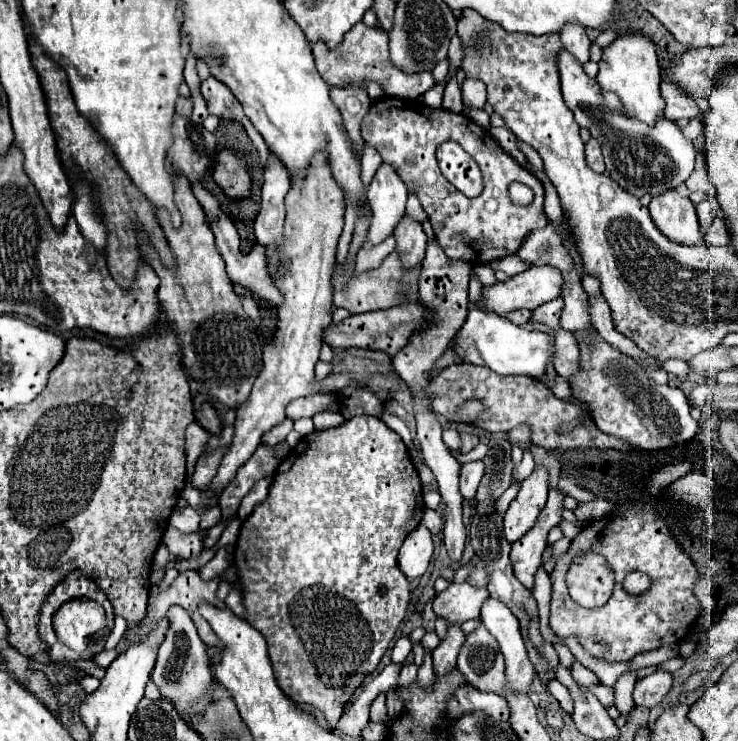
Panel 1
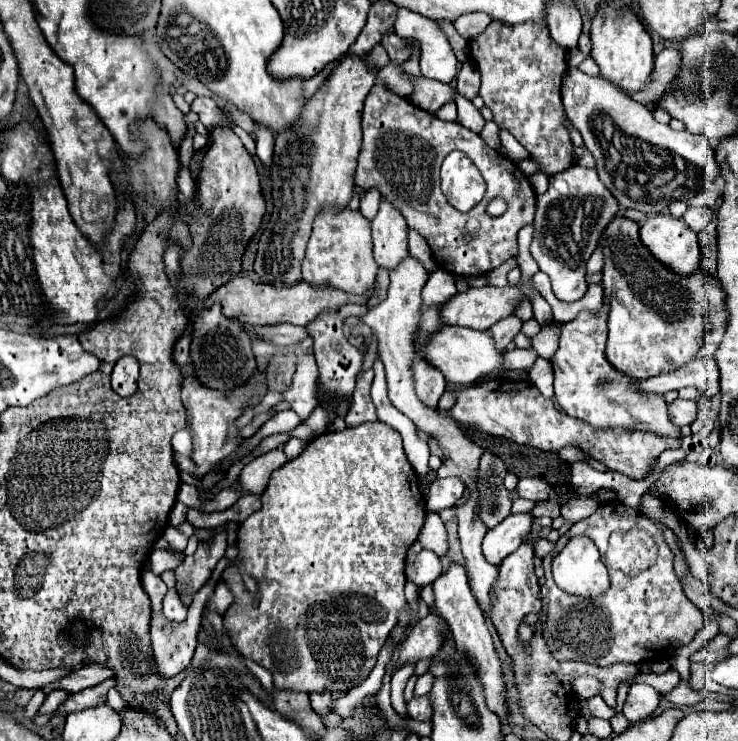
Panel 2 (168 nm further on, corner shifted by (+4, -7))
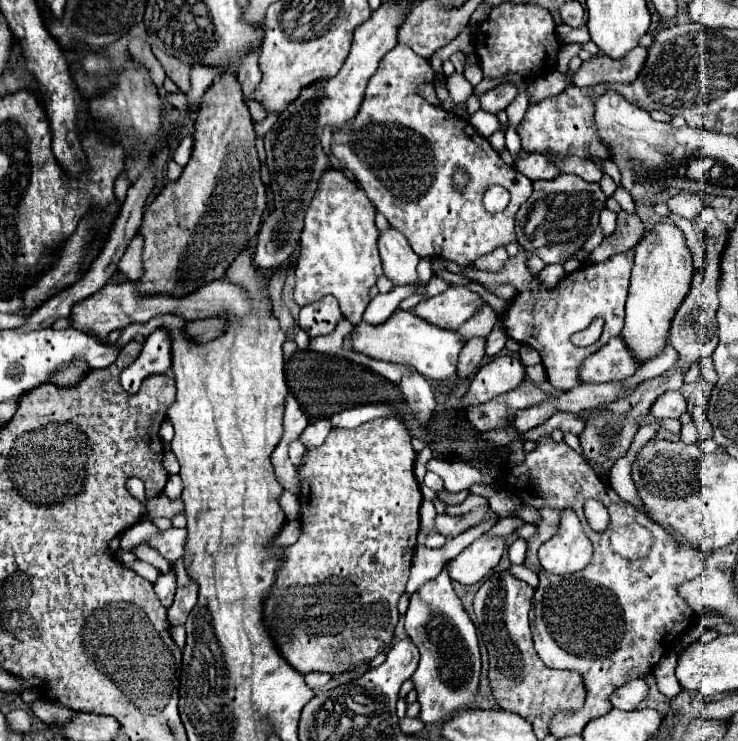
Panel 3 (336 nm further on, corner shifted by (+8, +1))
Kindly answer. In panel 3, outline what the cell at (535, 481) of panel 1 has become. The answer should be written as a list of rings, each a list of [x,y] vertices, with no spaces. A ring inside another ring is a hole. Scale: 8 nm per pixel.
[[[481,536],[449,562],[449,576],[465,586],[479,582],[497,566],[505,550],[505,536]]]

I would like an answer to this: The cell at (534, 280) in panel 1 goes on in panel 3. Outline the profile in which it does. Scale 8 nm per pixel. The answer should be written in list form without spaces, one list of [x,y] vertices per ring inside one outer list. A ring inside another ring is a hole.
[[[449,286],[443,294],[419,302],[413,312],[439,328],[457,330],[473,318],[483,304],[485,300],[477,292],[471,292],[465,286]]]

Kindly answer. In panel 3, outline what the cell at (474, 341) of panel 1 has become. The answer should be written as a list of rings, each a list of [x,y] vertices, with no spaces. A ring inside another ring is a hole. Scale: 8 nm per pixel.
[[[395,310],[393,316],[381,326],[371,326],[367,322],[361,322],[351,332],[351,344],[353,344],[353,350],[363,352],[371,358],[397,362],[397,364],[403,362],[403,364],[417,368],[417,372],[423,374],[425,378],[443,382],[443,380],[455,380],[459,354],[463,346],[467,344],[467,340],[459,336],[459,332],[437,328],[435,324],[415,316],[413,312]]]

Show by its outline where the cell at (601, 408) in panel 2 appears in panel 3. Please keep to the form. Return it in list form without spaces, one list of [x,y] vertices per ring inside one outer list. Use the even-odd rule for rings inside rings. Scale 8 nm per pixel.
[[[633,250],[623,254],[615,254],[601,264],[583,264],[573,274],[565,276],[553,290],[545,290],[537,284],[537,278],[529,274],[525,266],[525,254],[519,252],[515,258],[509,258],[505,268],[497,274],[477,270],[475,266],[467,266],[465,276],[477,280],[485,286],[499,286],[511,284],[517,288],[517,298],[513,300],[511,308],[505,312],[503,326],[511,338],[521,344],[533,346],[543,360],[549,384],[559,390],[567,392],[581,382],[579,368],[585,358],[595,354],[595,344],[587,348],[579,348],[571,344],[571,336],[579,332],[579,328],[587,328],[595,318],[603,318],[603,330],[621,330],[625,318],[625,300],[629,294],[629,276],[633,268]]]

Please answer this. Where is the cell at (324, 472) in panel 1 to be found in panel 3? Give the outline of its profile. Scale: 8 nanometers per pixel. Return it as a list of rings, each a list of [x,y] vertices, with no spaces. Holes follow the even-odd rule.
[[[377,418],[371,422],[361,424],[359,428],[347,430],[347,428],[333,428],[325,442],[315,448],[307,448],[307,452],[301,458],[301,464],[297,466],[297,478],[299,478],[299,516],[303,516],[301,522],[301,534],[295,544],[283,548],[283,562],[277,570],[275,584],[271,586],[269,594],[263,600],[263,624],[279,650],[279,654],[301,674],[307,672],[351,672],[361,666],[367,666],[379,652],[387,650],[393,638],[395,624],[399,620],[397,602],[401,594],[405,592],[405,584],[409,578],[411,568],[411,556],[415,550],[415,538],[419,532],[419,508],[421,508],[421,492],[419,484],[413,474],[413,462],[415,462],[415,450],[411,448],[411,436],[407,428],[397,418]]]

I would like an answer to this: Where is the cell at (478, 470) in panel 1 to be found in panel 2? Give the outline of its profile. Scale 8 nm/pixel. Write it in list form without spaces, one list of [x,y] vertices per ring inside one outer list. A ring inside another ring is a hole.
[[[437,478],[431,484],[429,494],[425,498],[427,510],[437,512],[437,510],[455,506],[457,500],[463,496],[463,492],[465,492],[465,484],[459,482],[457,478]]]

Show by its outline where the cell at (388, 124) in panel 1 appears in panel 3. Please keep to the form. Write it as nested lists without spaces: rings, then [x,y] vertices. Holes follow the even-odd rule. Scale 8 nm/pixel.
[[[397,44],[391,52],[385,54],[377,72],[369,78],[357,116],[341,132],[333,134],[331,152],[345,164],[347,172],[367,192],[375,208],[407,236],[415,254],[421,258],[445,258],[459,266],[471,266],[479,256],[515,242],[515,214],[531,196],[533,182],[513,166],[507,166],[487,142],[487,138],[483,138],[465,118],[459,118],[443,108],[435,108],[433,104],[419,98],[421,80],[423,83],[432,82],[433,79],[434,71],[429,60],[423,60],[405,44]],[[457,164],[463,166],[471,176],[467,188],[461,192],[451,186],[451,170]],[[491,184],[505,186],[511,194],[509,206],[499,214],[487,214],[481,204],[481,194]]]

